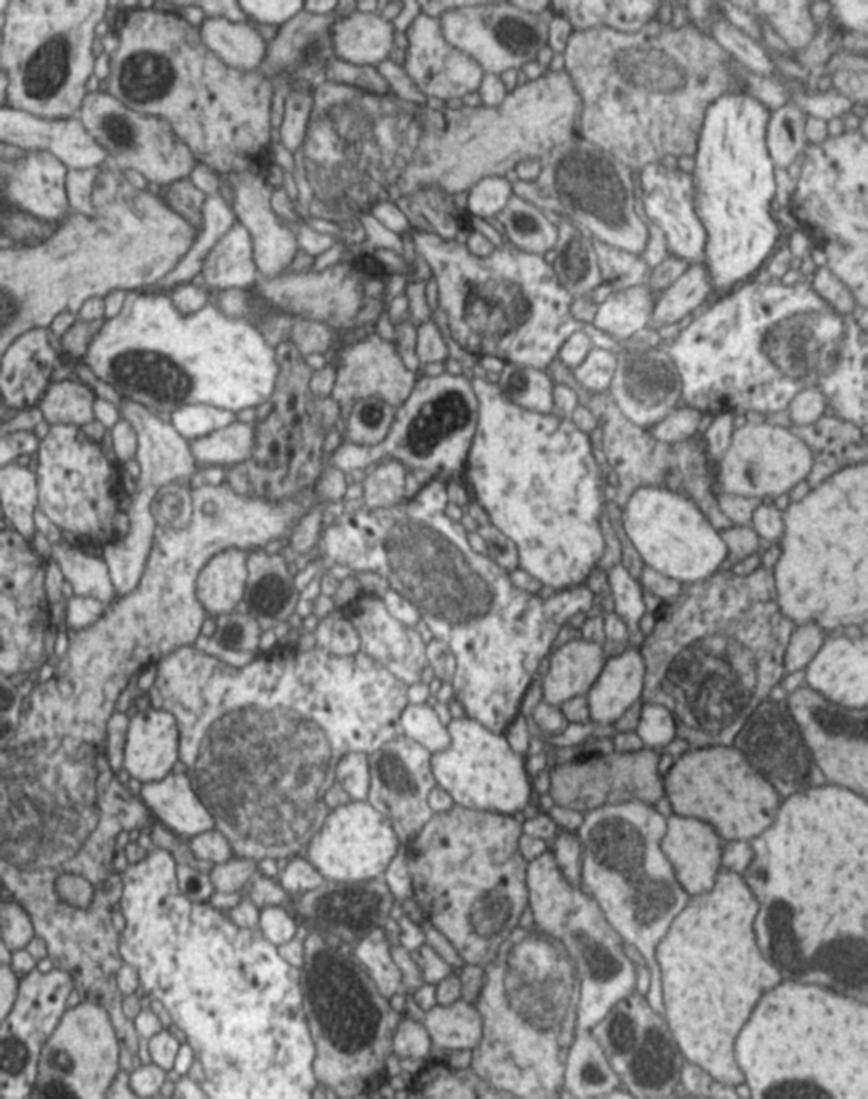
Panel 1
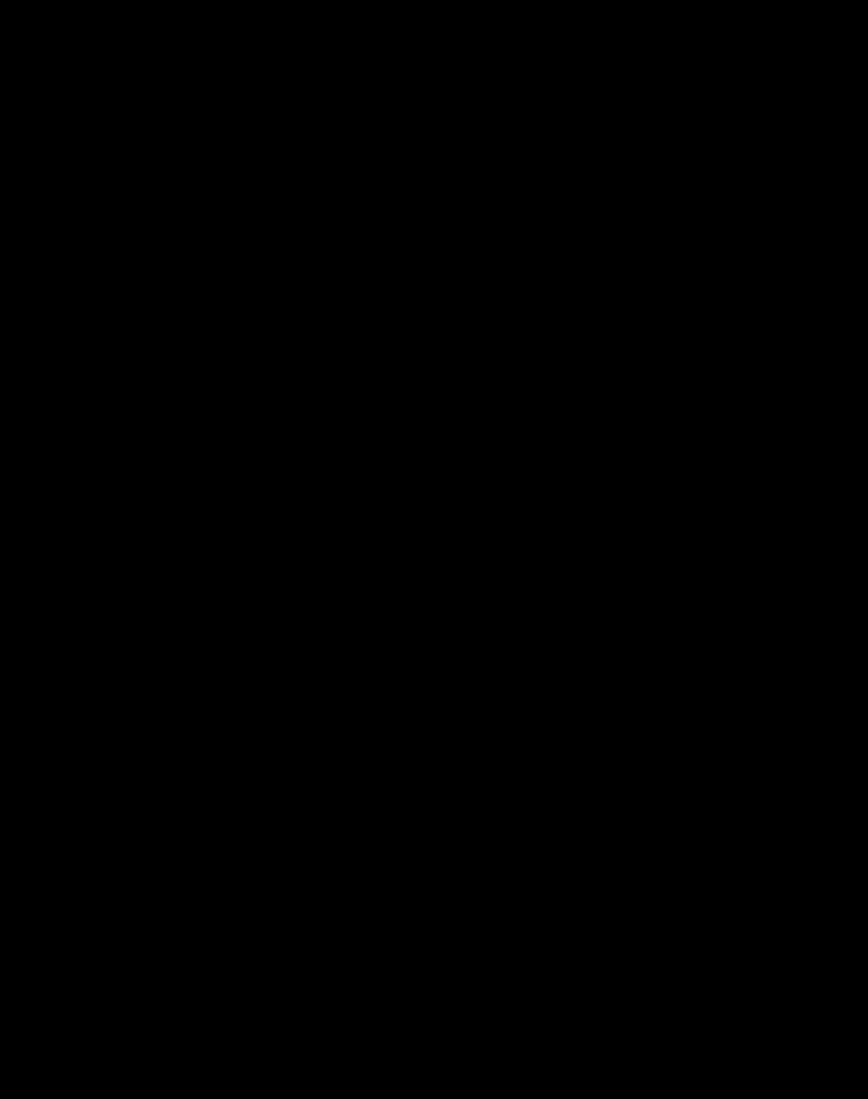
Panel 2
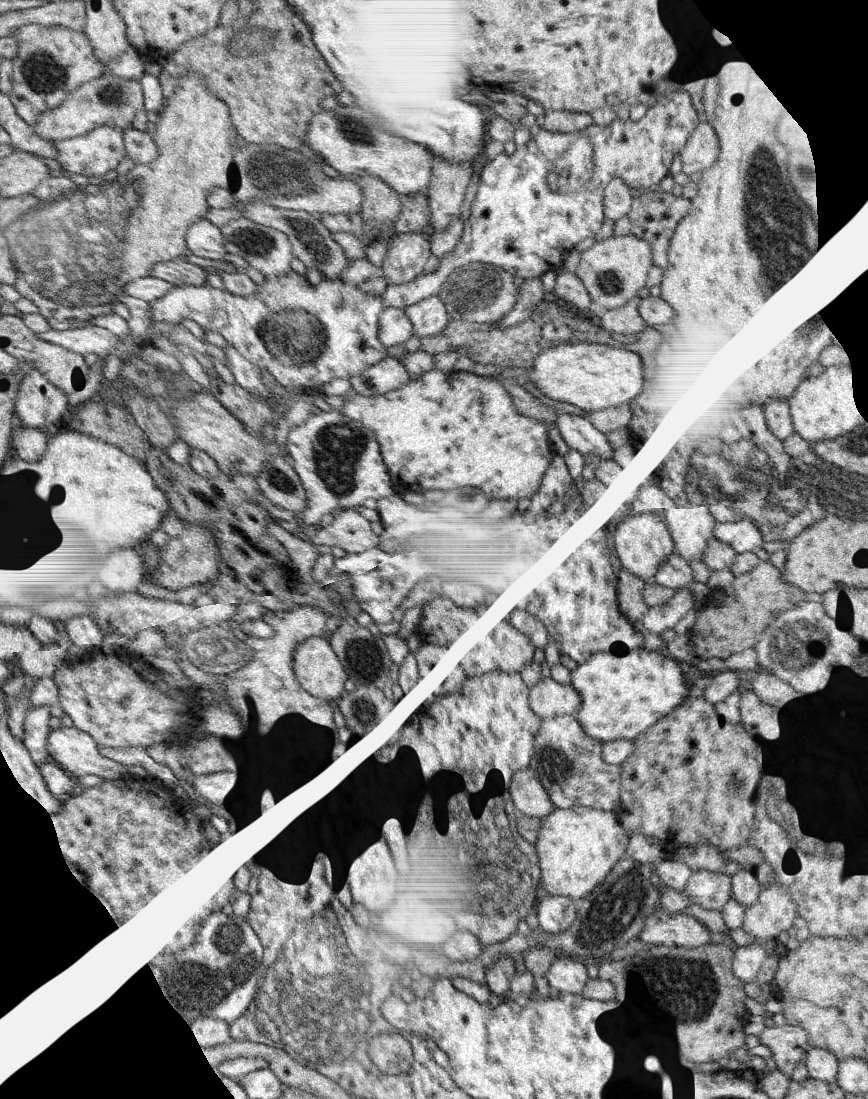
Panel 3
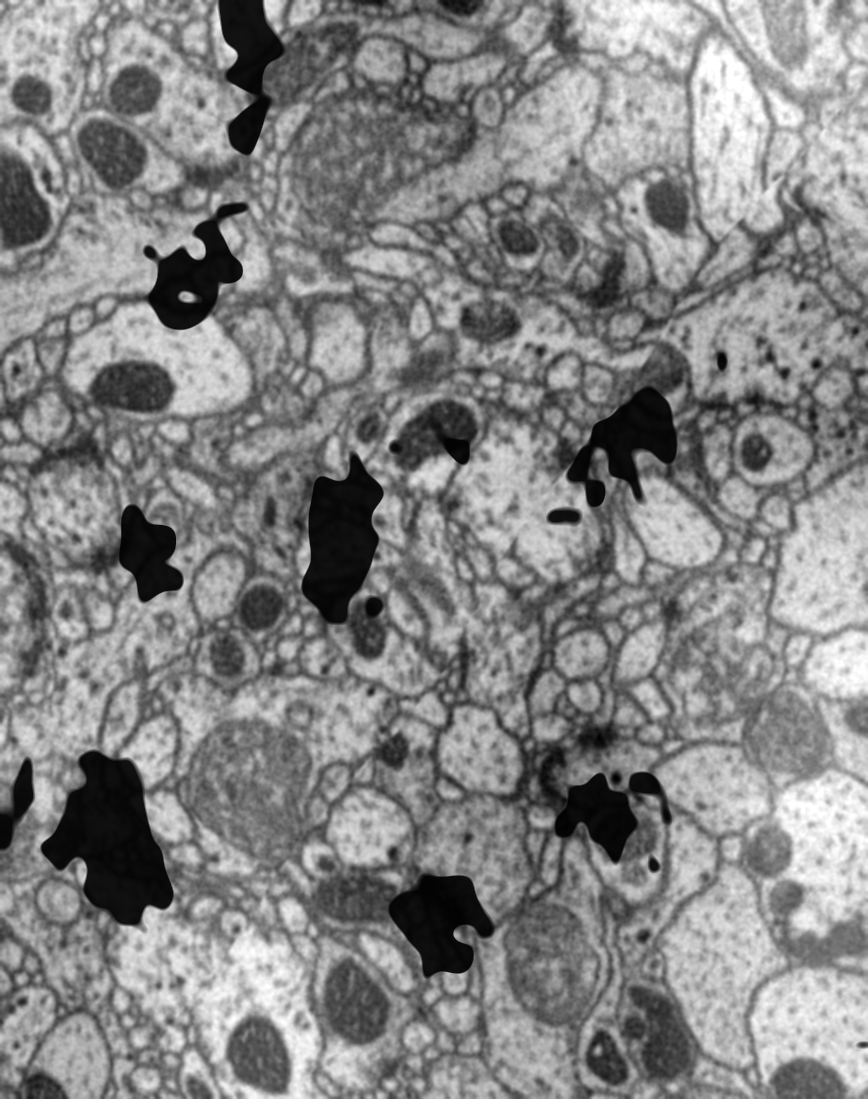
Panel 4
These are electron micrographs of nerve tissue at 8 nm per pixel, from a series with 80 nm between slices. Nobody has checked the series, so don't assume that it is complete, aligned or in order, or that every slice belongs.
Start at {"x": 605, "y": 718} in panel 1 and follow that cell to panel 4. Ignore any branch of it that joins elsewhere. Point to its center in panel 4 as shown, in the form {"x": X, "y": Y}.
{"x": 639, "y": 653}

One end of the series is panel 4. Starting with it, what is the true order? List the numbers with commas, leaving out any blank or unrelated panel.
4, 3, 1

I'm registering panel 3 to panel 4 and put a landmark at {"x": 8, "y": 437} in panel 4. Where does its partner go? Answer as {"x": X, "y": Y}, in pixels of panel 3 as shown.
{"x": 23, "y": 694}

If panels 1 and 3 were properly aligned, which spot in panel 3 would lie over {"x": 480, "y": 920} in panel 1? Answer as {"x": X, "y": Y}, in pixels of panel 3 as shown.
{"x": 731, "y": 802}

